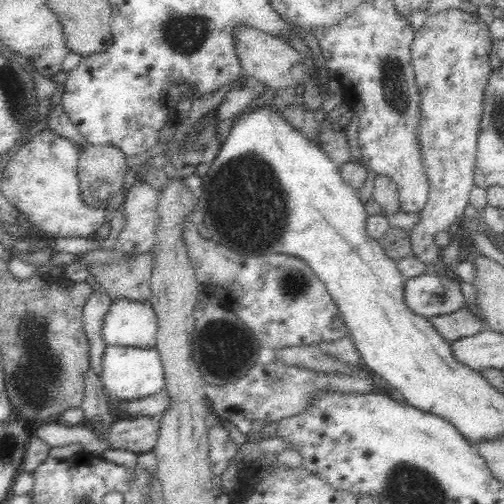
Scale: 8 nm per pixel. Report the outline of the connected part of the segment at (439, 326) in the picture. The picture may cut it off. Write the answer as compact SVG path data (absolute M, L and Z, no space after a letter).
M466 306L450 314L431 317L429 320L442 339L446 339L450 343L460 338L478 335L487 328L482 327L484 322L474 316Z

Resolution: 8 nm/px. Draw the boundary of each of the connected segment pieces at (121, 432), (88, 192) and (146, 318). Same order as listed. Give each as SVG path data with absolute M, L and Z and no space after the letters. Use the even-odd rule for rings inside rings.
M130 417L113 422L104 441L108 447L138 454L152 450L158 435L159 422L154 417Z
M115 144L86 147L78 152L79 191L86 206L106 207L122 192L127 171L124 153Z
M113 300L102 324L107 346L157 348L158 320L152 306L136 300Z

